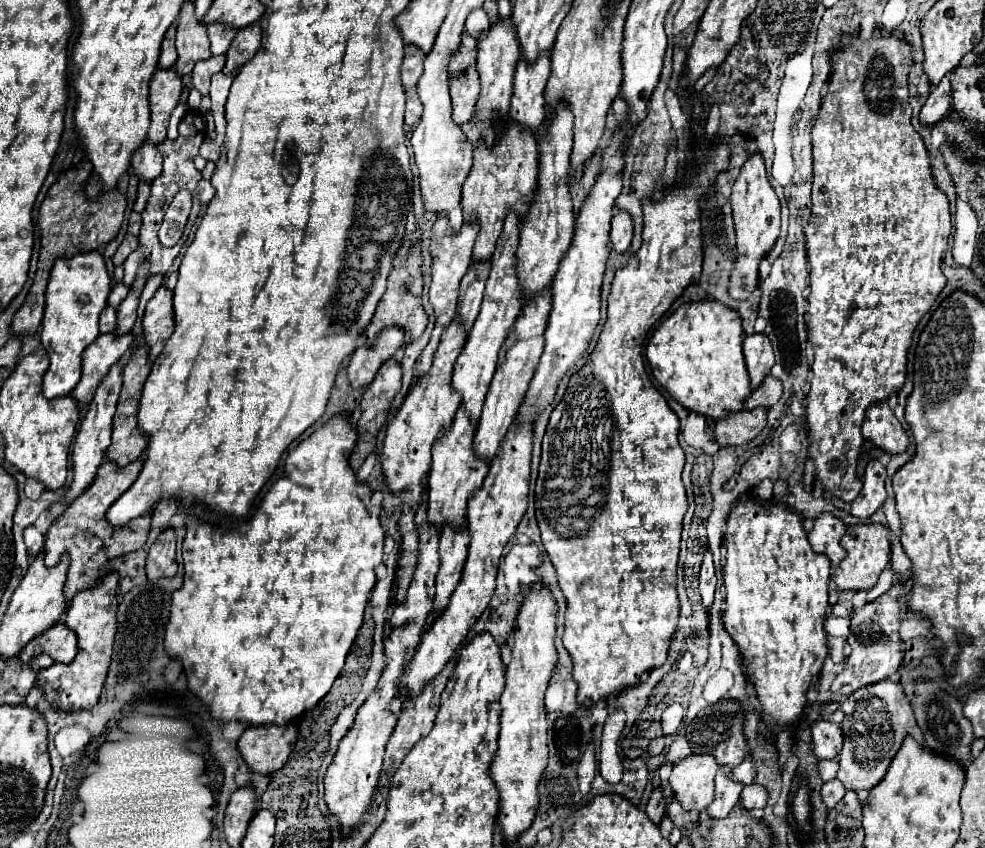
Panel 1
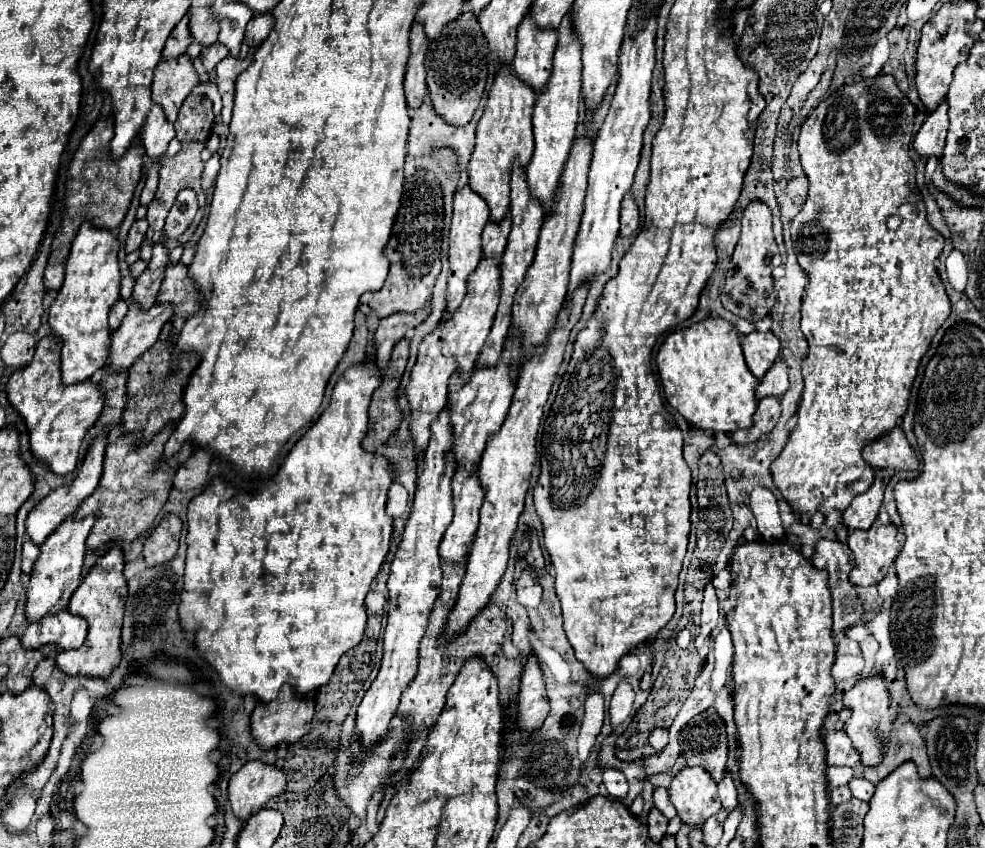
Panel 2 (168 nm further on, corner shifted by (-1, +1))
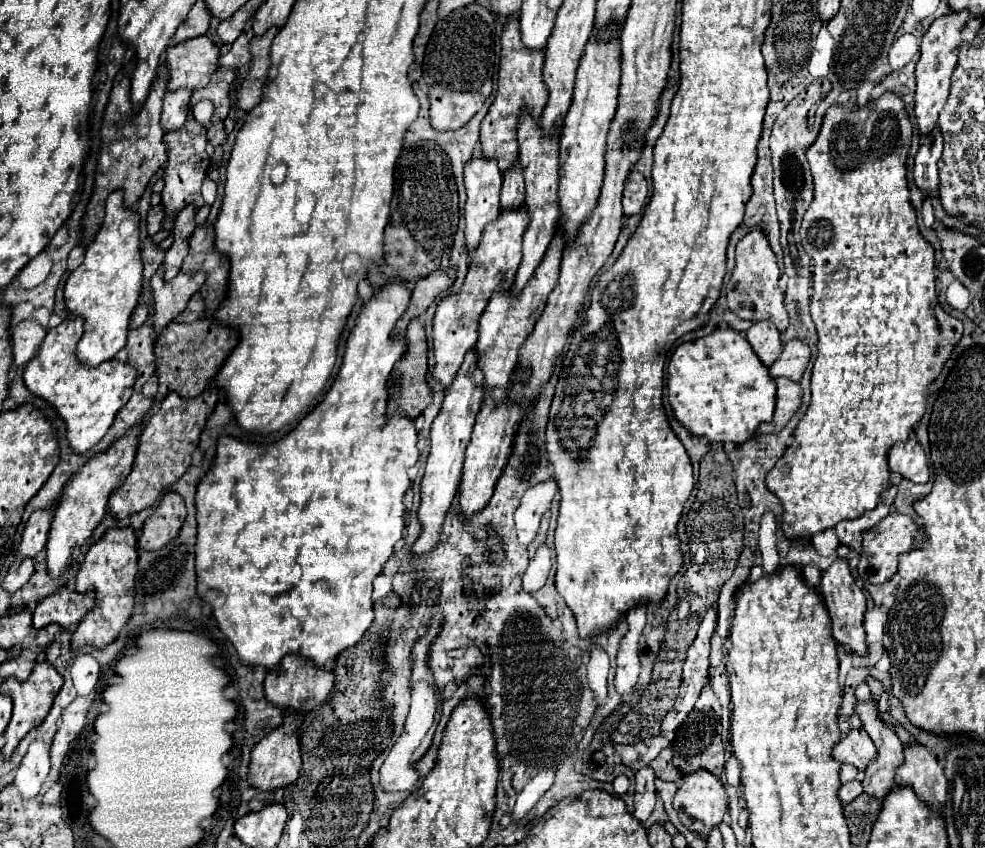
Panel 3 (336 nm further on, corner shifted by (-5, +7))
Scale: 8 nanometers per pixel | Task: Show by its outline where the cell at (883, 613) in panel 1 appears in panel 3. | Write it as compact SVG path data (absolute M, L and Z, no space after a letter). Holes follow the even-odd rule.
M873 700L859 702L855 710L857 710L857 716L863 720L865 732L871 736L871 740L875 742L875 746L879 750L877 758L865 770L863 788L867 794L871 794L879 802L883 802L883 798L893 788L899 786L895 780L895 768L899 768L899 764L903 764L903 744L897 738L897 734L891 732L881 722Z

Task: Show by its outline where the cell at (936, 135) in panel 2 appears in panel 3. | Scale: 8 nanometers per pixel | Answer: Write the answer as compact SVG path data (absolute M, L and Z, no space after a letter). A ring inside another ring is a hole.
M935 128L929 136L923 138L923 144L915 156L915 172L913 172L915 186L927 198L937 196L937 184L939 184L937 162L941 158L941 150L943 150L943 138L941 138L941 132Z

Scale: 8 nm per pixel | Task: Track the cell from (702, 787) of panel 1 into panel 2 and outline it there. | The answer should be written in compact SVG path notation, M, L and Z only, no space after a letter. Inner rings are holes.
M685 766L673 776L669 800L677 808L677 816L691 826L703 824L721 808L717 782L701 766Z

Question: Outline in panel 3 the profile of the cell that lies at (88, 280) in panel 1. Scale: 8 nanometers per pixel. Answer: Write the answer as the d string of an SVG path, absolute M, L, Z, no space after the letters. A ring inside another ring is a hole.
M115 190L105 204L105 222L89 244L85 262L69 274L65 282L65 300L71 314L85 318L85 332L77 346L77 356L87 366L97 366L113 360L125 346L129 332L129 318L141 298L143 290L143 262L139 216L131 208L123 208L123 190Z

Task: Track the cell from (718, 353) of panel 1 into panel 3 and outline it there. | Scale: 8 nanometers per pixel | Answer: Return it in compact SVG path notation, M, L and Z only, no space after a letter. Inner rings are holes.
M717 328L707 338L681 344L667 366L667 396L673 416L693 434L709 442L743 444L761 422L771 422L777 384L769 368L753 354L745 336Z

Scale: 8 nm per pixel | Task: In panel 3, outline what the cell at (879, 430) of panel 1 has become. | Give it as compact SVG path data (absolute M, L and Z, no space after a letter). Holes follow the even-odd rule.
M909 438L905 444L893 446L889 452L889 464L891 472L901 474L915 484L925 484L929 480L927 456L915 438Z

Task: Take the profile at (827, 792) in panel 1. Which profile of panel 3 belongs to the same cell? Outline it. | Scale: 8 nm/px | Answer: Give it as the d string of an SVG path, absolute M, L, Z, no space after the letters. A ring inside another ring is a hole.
M853 780L853 782L843 784L843 786L841 786L841 790L839 790L839 798L841 798L841 802L843 802L843 804L847 804L847 802L855 800L859 794L863 794L863 786L861 786L861 782L859 782L859 780Z

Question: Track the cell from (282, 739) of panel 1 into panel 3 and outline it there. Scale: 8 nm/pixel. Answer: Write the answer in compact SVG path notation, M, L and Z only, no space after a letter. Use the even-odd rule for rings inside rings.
M285 656L279 666L271 668L265 676L265 696L271 704L279 708L287 708L293 712L309 712L313 706L323 702L333 690L333 672L325 668L315 668L311 660L303 660L303 656Z

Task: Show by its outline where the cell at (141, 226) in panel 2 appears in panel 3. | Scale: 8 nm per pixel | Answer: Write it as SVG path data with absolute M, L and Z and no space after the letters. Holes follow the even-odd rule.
M159 204L159 206L153 206L147 214L147 230L149 234L157 234L161 230L161 224L163 224L163 218L165 218L165 208Z

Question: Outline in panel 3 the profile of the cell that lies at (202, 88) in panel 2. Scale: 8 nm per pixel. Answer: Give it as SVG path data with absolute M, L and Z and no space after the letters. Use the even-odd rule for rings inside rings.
M250 18L244 27L244 30L235 40L235 44L231 46L231 52L227 52L221 60L219 60L219 66L235 66L235 68L239 68L239 66L245 66L249 60L251 60L251 50L249 50L249 42L251 42L251 38L254 36L254 32L252 29L253 19Z

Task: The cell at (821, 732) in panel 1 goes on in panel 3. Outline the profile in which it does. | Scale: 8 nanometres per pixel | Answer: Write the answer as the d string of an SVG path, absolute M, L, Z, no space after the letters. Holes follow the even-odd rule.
M851 730L833 748L833 758L841 764L853 764L857 770L865 770L871 760L875 760L875 744L865 730Z

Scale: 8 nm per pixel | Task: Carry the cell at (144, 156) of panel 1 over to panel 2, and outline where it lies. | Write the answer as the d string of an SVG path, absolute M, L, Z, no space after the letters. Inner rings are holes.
M153 104L141 132L139 132L139 142L145 148L145 156L147 158L159 158L167 152L167 144L175 138L175 130L173 124L169 124L165 120L163 110Z

